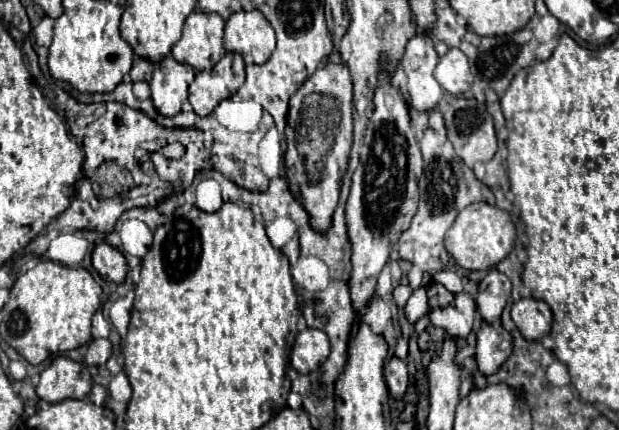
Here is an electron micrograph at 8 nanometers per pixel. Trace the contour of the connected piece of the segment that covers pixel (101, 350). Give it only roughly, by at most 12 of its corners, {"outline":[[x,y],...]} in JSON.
{"outline":[[92,339],[84,363],[100,367],[112,355],[108,339]]}

